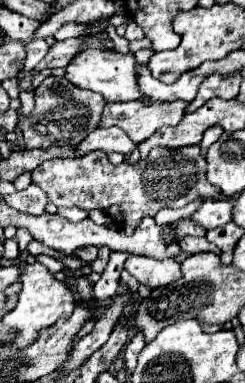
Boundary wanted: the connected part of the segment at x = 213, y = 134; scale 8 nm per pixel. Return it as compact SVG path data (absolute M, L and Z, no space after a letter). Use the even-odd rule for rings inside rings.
M211 127L211 129L207 129L207 131L205 131L203 141L199 143L199 147L201 147L201 155L203 155L203 157L207 155L209 145L211 145L211 143L215 143L215 141L219 139L219 135L221 135L221 133L223 133L223 131L221 131L221 127Z

